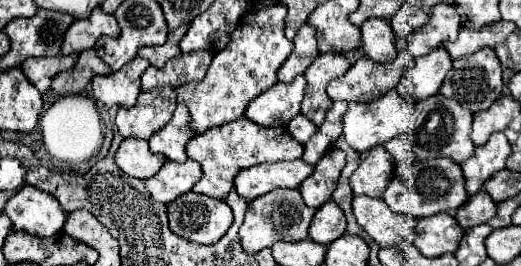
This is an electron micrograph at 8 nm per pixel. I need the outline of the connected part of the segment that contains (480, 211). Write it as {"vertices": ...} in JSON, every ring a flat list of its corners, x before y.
{"vertices":[[477,191,477,195,469,195,469,199,457,209,455,219,463,229,471,229,475,225,487,223,495,215,497,207,487,191]]}

